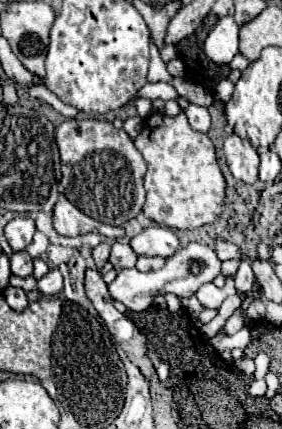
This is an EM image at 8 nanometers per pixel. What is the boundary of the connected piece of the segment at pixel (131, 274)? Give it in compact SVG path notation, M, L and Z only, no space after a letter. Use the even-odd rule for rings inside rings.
M189 243L187 247L181 247L173 257L169 257L163 269L149 273L141 273L137 269L121 269L115 281L109 283L109 293L115 301L121 301L131 311L145 311L155 295L175 293L179 299L193 297L203 283L213 281L217 275L221 275L221 261L215 249L203 243Z

